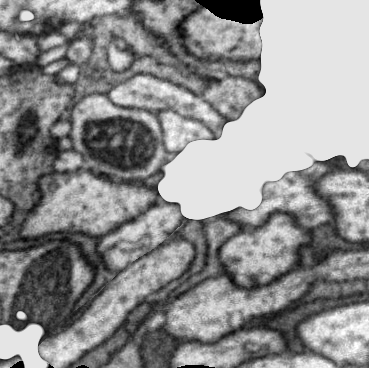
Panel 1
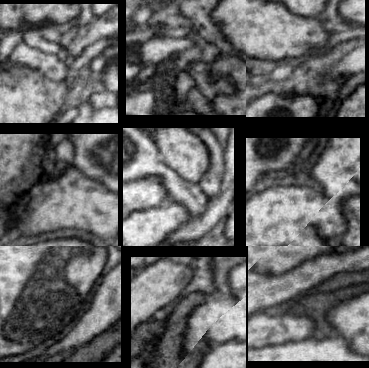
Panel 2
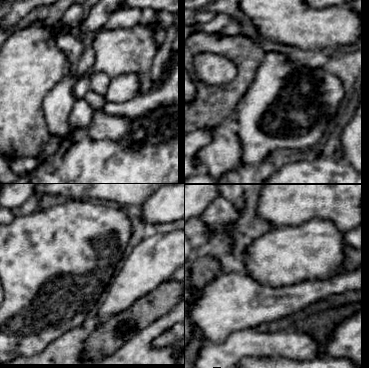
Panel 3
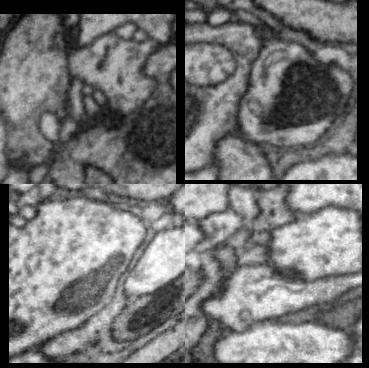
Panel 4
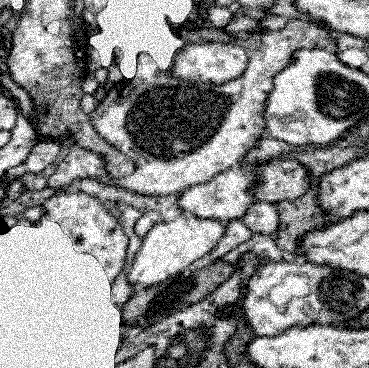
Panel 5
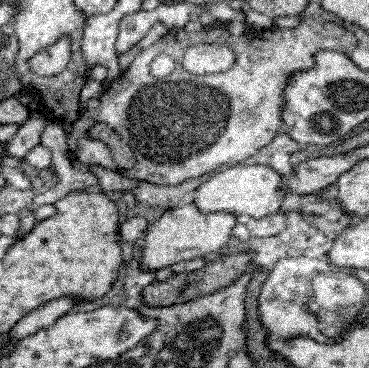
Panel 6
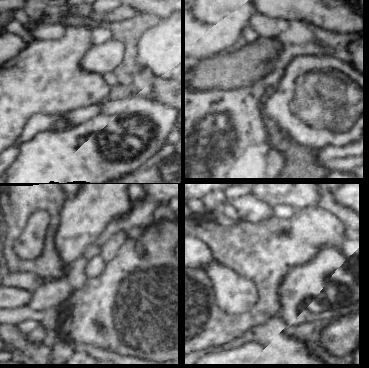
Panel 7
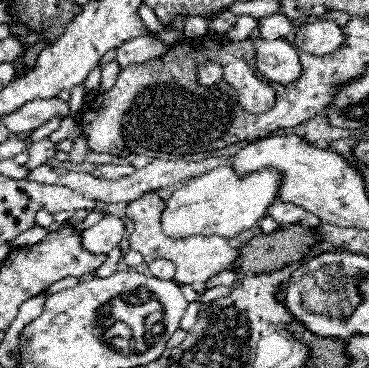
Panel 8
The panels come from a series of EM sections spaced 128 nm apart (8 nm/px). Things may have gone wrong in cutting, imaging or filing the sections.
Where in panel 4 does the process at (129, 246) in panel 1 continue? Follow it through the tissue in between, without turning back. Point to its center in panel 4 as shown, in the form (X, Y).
(190, 197)

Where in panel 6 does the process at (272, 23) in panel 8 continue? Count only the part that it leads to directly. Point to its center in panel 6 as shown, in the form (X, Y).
(213, 12)

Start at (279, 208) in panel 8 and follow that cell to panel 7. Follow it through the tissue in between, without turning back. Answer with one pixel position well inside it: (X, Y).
(271, 28)

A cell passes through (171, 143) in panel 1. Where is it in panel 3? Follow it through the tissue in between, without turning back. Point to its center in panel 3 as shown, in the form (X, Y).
(224, 154)

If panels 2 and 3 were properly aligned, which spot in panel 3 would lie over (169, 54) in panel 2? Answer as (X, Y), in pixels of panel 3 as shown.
(169, 49)

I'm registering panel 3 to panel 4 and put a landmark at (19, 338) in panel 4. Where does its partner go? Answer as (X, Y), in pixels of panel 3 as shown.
(10, 338)

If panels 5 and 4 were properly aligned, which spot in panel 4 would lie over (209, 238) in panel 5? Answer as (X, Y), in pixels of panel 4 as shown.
(201, 233)

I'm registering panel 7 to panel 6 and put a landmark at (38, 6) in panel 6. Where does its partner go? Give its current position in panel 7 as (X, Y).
(23, 194)

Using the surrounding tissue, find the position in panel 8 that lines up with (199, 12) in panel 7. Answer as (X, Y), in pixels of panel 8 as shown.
(221, 187)

